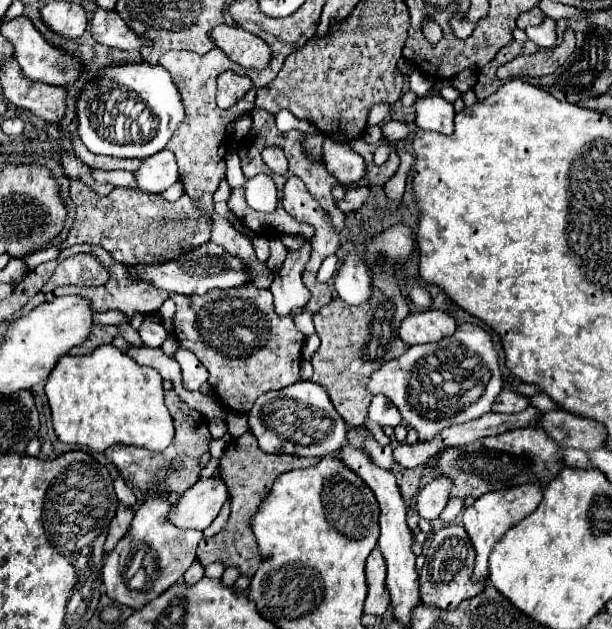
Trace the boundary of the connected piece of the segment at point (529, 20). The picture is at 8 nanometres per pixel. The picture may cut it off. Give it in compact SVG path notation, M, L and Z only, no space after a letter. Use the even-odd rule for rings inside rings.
M531 8L527 12L523 12L519 18L517 18L517 28L527 28L529 24L541 24L545 18L545 14L539 10L539 8Z

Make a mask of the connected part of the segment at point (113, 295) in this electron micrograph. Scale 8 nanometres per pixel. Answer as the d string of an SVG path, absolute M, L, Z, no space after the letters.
M88 244L75 245L69 247L69 250L63 250L63 260L78 253L91 253L99 258L99 262L105 266L105 270L109 272L109 280L105 286L99 286L99 288L79 288L79 286L63 286L63 288L57 288L53 294L55 296L67 296L67 294L73 294L73 296L81 296L81 298L87 298L91 302L91 308L95 312L105 312L105 310L119 310L123 312L127 318L133 318L135 314L157 314L161 304L169 298L167 292L159 290L159 288L153 288L151 284L143 284L143 282L131 282L129 276L127 276L127 270L123 264L115 262L103 248L97 246L91 246Z

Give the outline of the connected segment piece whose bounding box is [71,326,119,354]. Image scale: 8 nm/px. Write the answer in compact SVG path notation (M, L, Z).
M93 326L93 330L91 330L89 338L85 340L85 344L79 346L79 348L73 348L71 354L89 354L89 352L93 352L97 346L113 342L115 336L119 336L117 326Z

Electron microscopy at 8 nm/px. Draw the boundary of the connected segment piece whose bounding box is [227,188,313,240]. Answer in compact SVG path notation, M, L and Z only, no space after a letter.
M233 188L231 198L227 200L231 212L253 232L267 236L271 240L281 238L283 234L303 234L305 238L313 236L313 228L297 222L293 216L289 216L281 204L281 194L279 194L279 204L271 214L263 214L257 212L253 208L249 208L249 204L245 202L245 190L243 188Z

